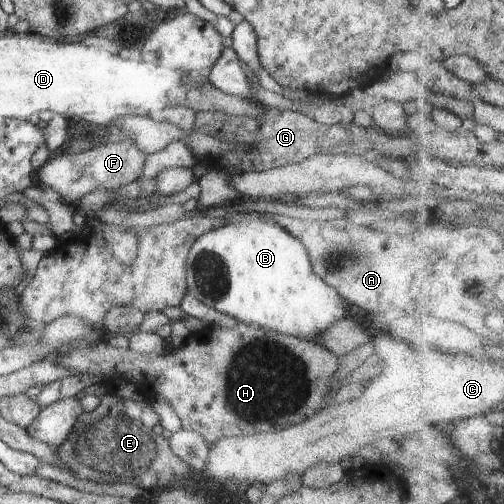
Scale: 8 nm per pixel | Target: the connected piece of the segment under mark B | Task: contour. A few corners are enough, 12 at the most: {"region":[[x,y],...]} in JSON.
{"region":[[265,213],[201,234],[186,290],[314,342],[350,307]]}

